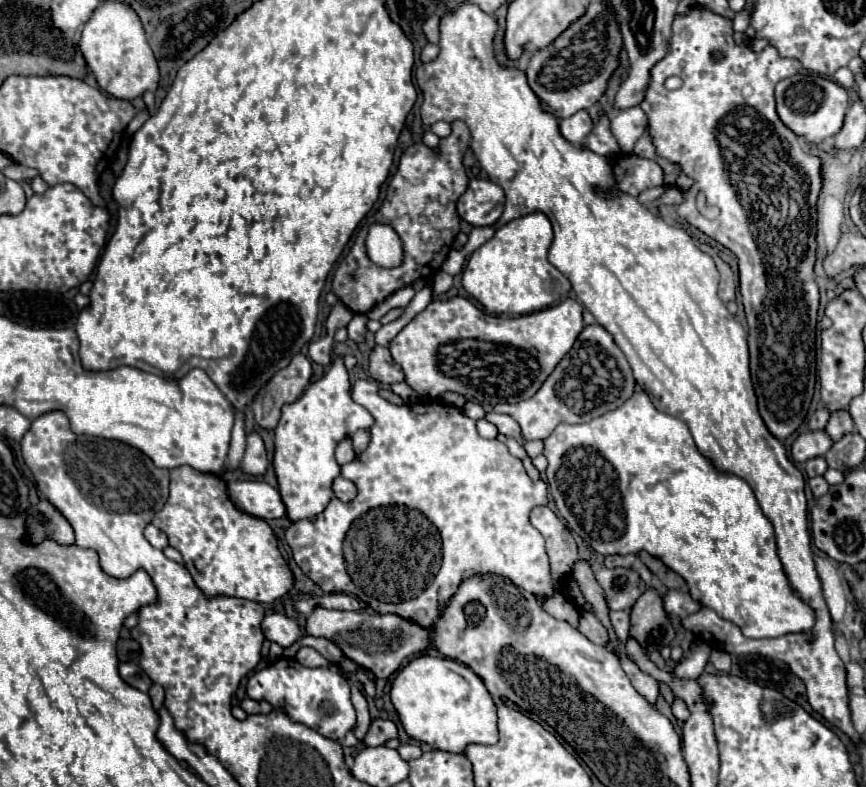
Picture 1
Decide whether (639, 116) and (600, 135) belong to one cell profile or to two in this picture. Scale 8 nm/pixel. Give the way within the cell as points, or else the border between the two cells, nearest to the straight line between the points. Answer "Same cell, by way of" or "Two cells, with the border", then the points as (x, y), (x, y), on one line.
Two cells, with the border (610, 116), (610, 129), (613, 133), (613, 136), (615, 136), (617, 142), (619, 143), (621, 154)

